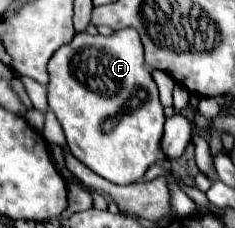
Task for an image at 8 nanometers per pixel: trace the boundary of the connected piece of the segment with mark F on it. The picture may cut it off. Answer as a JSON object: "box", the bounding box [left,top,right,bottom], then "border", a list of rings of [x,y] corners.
{"box":[49,29,167,185],"border":[[[121,29],[115,31],[111,37],[89,33],[75,35],[73,41],[61,47],[49,61],[49,75],[49,109],[57,115],[71,153],[93,173],[101,175],[111,183],[129,185],[143,179],[145,171],[153,163],[167,159],[161,149],[165,113],[159,101],[157,85],[149,69],[145,67],[143,45],[135,29]]]}

